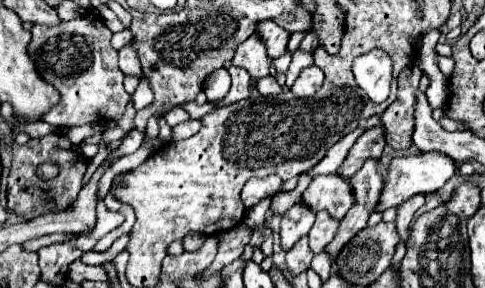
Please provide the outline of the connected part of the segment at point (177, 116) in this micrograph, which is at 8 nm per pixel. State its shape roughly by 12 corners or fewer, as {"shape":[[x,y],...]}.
{"shape":[[172,108],[166,114],[166,122],[176,126],[190,120],[182,108]]}

